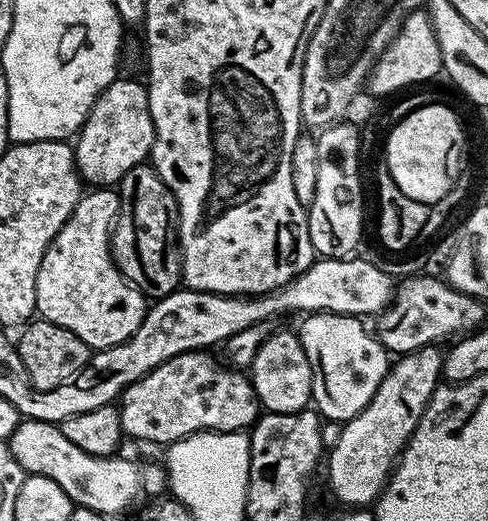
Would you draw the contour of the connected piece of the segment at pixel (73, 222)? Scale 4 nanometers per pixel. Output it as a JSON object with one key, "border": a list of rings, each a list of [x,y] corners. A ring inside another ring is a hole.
{"border":[[[94,187],[83,192],[72,215],[54,236],[48,251],[44,251],[44,259],[36,275],[37,312],[41,320],[51,321],[72,331],[72,335],[79,337],[94,351],[107,349],[128,340],[140,327],[148,308],[147,298],[123,277],[120,270],[114,266],[114,258],[110,255],[110,229],[112,233],[118,220],[118,198],[117,188],[114,187]]]}

